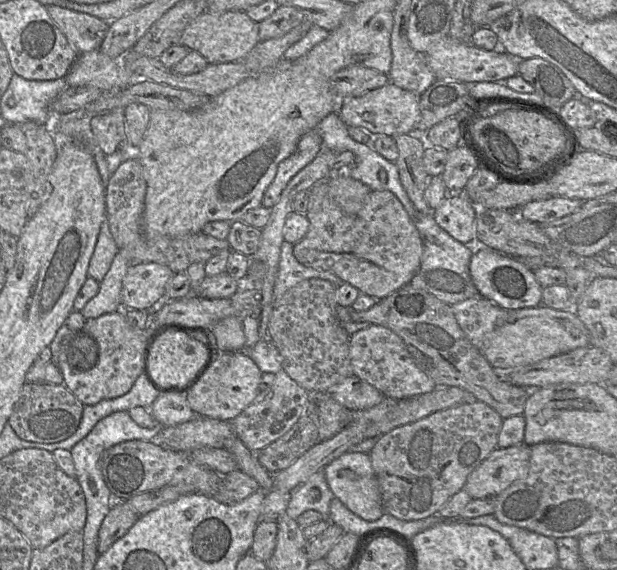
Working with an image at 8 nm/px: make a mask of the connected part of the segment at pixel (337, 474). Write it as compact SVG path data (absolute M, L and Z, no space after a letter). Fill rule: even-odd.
M346 451L324 468L328 486L334 496L364 520L375 521L384 514L383 501L369 453Z

